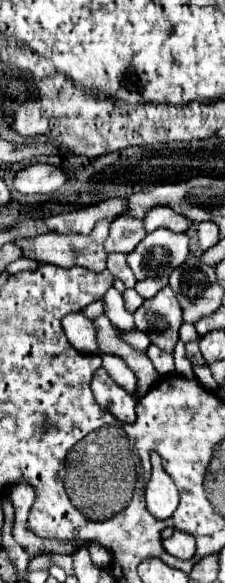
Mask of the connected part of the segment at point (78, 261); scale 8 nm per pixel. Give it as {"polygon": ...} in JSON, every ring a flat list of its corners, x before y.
{"polygon":[[100,220,94,230,88,236,82,234,58,234,58,232,48,232,36,238,20,238,16,244,24,250,26,258,32,258,36,262,44,264,54,264,62,268,72,268,72,266,84,266,92,272,102,272,106,270,106,252,104,252,104,240,108,236,108,226,110,220]]}

